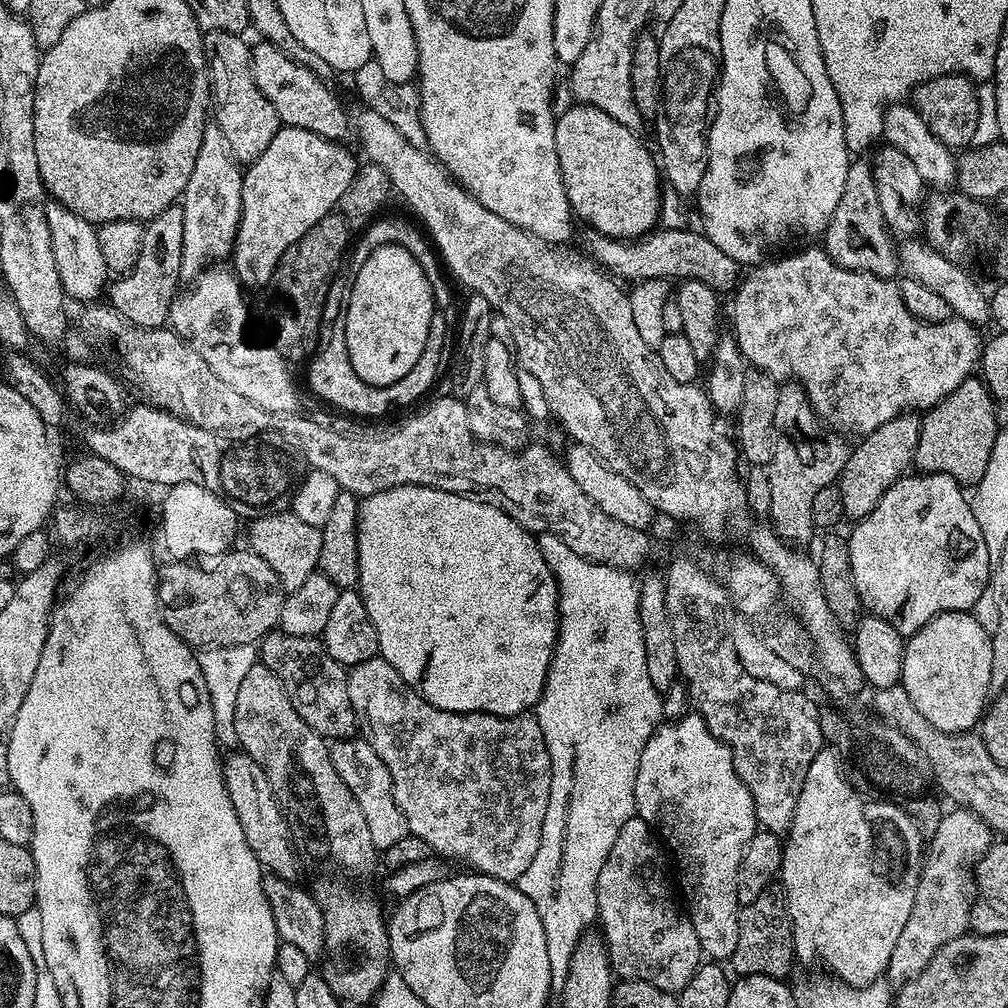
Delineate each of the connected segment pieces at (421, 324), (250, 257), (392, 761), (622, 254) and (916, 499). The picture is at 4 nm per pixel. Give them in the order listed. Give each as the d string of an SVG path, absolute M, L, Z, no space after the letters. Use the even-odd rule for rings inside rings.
M386 244L367 253L363 259L356 268L349 309L346 310L346 350L349 351L350 365L362 382L374 387L388 387L414 369L414 364L426 346L431 318L437 307L432 300L430 282L426 282L426 274L422 274L422 266L418 266L410 250Z
M282 126L278 134L274 134L270 146L266 146L266 150L262 150L262 154L258 154L258 158L243 169L241 218L240 225L237 226L236 243L232 248L230 263L233 264L231 267L234 269L236 279L245 289L267 288L282 254L286 254L286 250L294 246L294 242L298 242L298 238L302 238L302 234L306 234L306 230L310 230L314 222L333 215L358 167L358 160L355 160L343 148L344 146L343 143L327 140L305 128Z
M380 655L370 658L366 662L354 665L348 672L348 689L350 690L350 706L354 706L359 723L368 733L366 739L370 746L374 746L374 754L382 758L386 770L390 770L394 802L398 802L398 810L408 823L409 833L422 842L428 844L429 849L437 857L449 856L452 860L461 860L469 864L469 869L475 870L479 875L489 876L495 880L518 882L522 874L526 874L526 866L534 862L534 854L538 854L538 842L542 842L542 822L546 822L546 806L550 806L550 754L546 750L546 742L542 738L542 730L538 726L535 715L521 714L518 716L495 716L485 712L447 712L430 706L406 681L386 662Z
M664 226L646 236L638 236L635 240L619 240L601 232L588 230L585 231L584 244L588 247L589 254L597 260L595 263L607 275L620 282L680 276L679 278L684 280L702 282L716 289L717 293L731 293L741 279L741 265L737 264L734 258L722 254L722 250L718 250L718 246L714 246L714 242L710 242L710 238L704 235L703 231L690 231L687 227L670 229Z
M925 472L923 474L905 474L900 479L894 481L890 486L890 490L886 490L886 494L882 494L882 498L878 502L878 506L874 506L874 510L870 510L870 514L863 520L855 521L852 536L847 537L848 549L850 550L850 566L852 567L852 577L854 578L854 586L860 595L860 601L864 603L865 609L871 615L882 618L886 622L890 622L890 626L894 626L894 630L898 630L901 636L907 638L912 636L922 626L926 626L926 622L930 622L938 614L943 612L966 612L972 609L978 602L978 598L982 598L982 594L989 591L990 577L994 567L994 556L988 553L988 540L984 537L981 521L974 518L972 513L972 505L969 497L966 495L965 489L954 478L950 478L941 472Z

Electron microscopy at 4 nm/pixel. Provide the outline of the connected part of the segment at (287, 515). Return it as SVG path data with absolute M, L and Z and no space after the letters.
M289 511L272 512L255 517L249 524L247 549L260 558L279 576L287 594L298 590L306 578L319 567L322 530L300 521Z

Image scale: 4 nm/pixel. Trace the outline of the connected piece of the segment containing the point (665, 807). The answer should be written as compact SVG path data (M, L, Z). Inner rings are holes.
M695 714L661 723L642 750L638 774L634 778L634 798L636 815L652 827L653 833L666 848L668 843L667 851L676 855L676 864L680 867L678 888L686 905L687 918L694 926L694 934L698 934L700 939L701 953L712 962L731 961L734 946L738 946L738 918L742 907L736 893L738 866L758 825L754 798L750 798L750 790L746 790L742 778L738 778L730 750L714 738L714 734L710 734L706 722Z

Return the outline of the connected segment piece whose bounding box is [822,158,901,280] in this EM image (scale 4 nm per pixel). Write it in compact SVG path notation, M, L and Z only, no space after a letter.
M856 158L846 170L846 183L842 189L842 199L828 223L822 237L822 247L828 257L839 268L874 274L883 280L890 280L901 271L897 245L892 245L893 237L884 223L882 206L878 206L878 190L874 184L871 163L864 158Z

